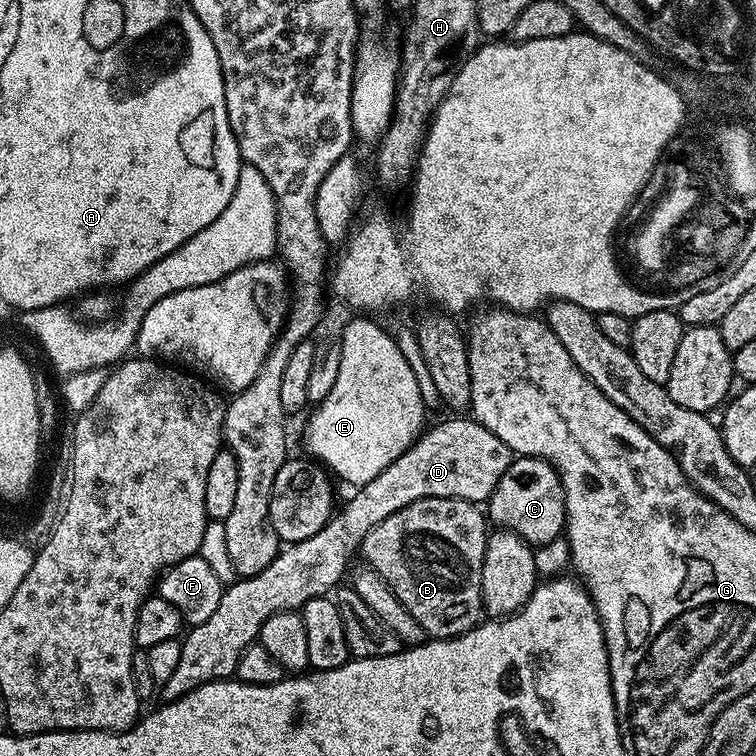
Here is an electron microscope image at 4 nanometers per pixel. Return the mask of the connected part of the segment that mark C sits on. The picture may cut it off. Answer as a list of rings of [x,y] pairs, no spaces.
[[[516,456],[506,474],[502,474],[494,494],[486,502],[486,516],[493,525],[496,523],[497,529],[518,534],[529,546],[544,545],[560,538],[566,522],[566,498],[556,468],[549,460],[540,460],[536,456]]]

